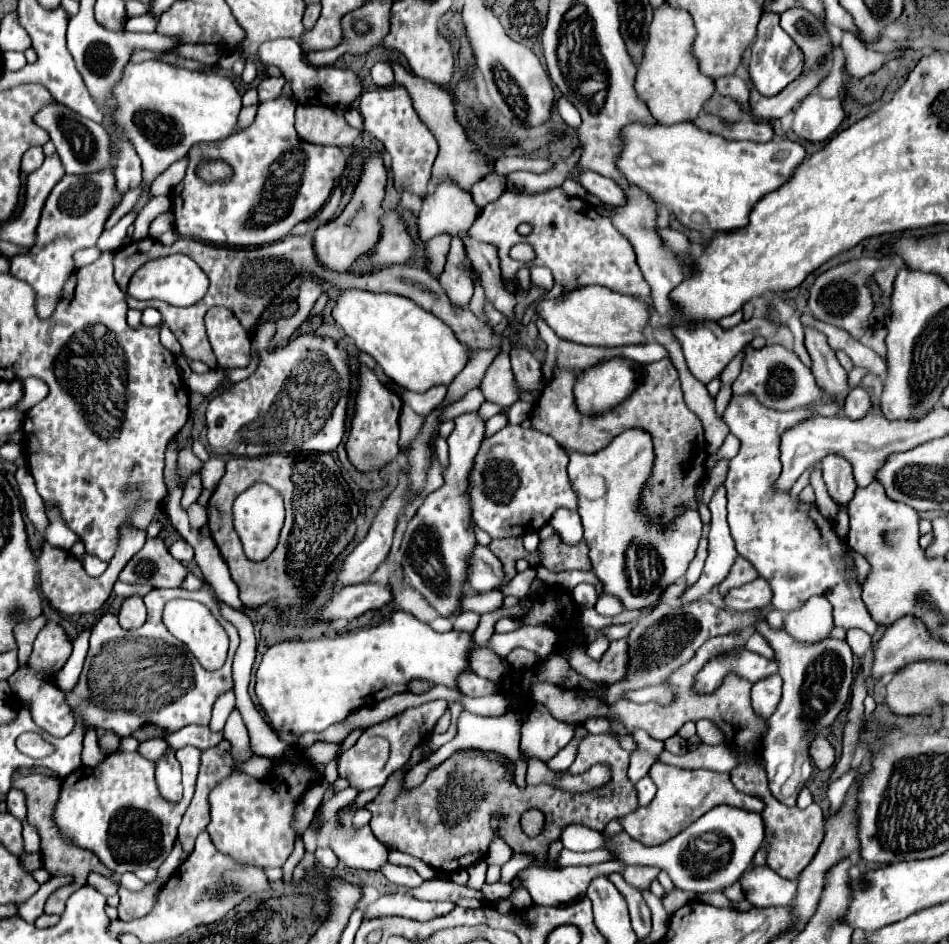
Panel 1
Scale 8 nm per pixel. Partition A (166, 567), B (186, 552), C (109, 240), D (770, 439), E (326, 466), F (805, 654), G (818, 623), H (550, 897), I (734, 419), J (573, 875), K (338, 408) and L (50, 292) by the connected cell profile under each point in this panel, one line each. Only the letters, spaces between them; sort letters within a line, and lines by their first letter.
A
B
C
D I
E
F
G
H J
K
L

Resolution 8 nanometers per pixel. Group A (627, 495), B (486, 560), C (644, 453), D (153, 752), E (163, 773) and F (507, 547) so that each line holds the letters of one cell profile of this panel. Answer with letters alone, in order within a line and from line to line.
A C
B
D
E
F

